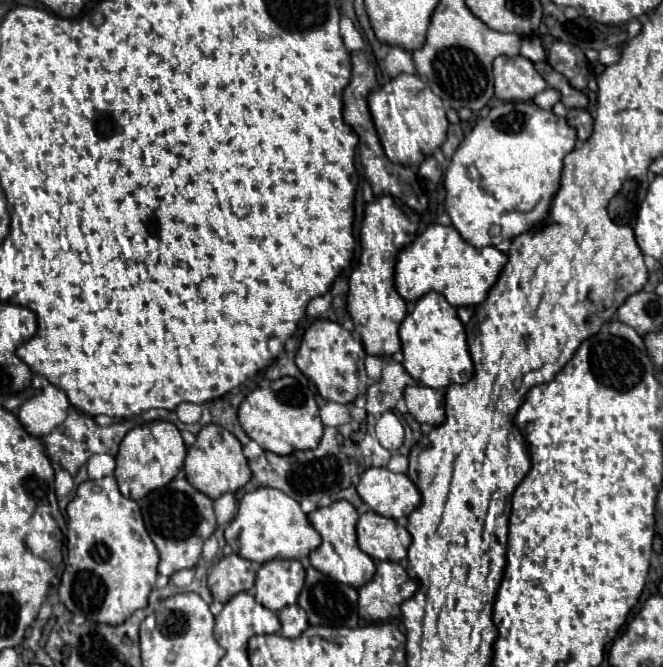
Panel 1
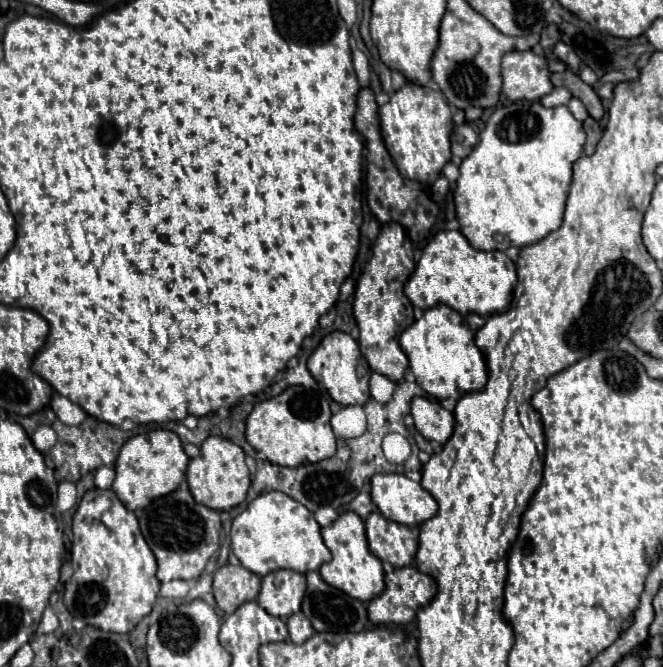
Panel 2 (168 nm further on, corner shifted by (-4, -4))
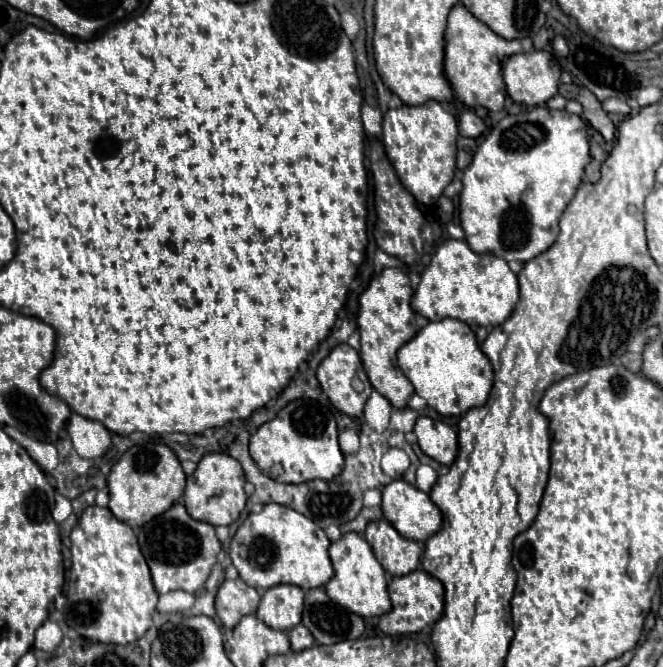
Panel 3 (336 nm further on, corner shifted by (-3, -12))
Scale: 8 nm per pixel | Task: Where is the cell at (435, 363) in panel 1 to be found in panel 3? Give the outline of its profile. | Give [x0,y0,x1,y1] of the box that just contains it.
[397,318,493,416]

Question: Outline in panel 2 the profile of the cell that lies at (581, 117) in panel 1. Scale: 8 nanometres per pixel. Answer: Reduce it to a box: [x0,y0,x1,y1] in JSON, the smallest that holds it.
[584,118,602,156]

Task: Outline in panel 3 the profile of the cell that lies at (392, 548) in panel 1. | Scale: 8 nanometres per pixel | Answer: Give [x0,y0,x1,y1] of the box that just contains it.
[365,520,423,576]

